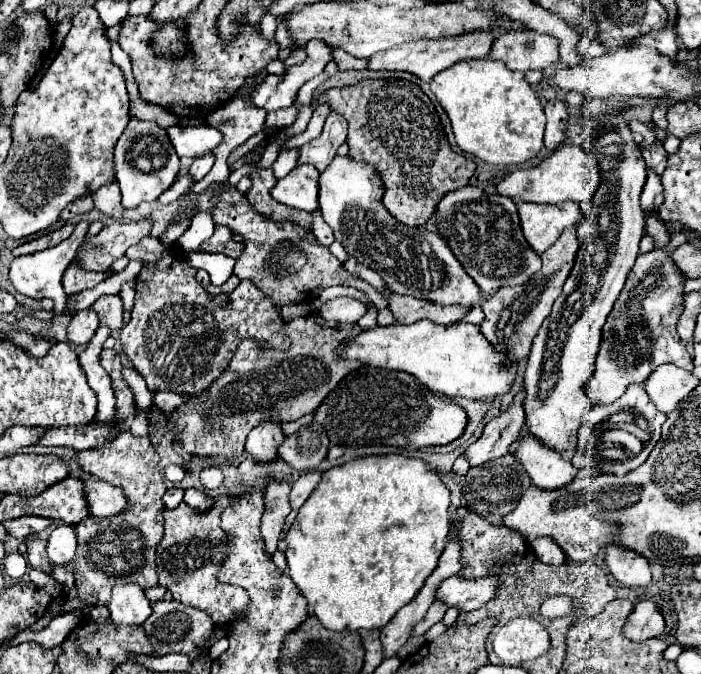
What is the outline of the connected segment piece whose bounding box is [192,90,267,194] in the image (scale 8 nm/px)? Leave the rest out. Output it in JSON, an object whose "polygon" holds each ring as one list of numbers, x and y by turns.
{"polygon":[[250,90,241,97,231,98,227,102,216,107,216,110,208,113,207,120,209,125,218,129,223,139,220,145,214,149,214,154,216,154,216,164,214,164,214,168,210,170,210,174,208,174,204,180,200,180,200,184,196,184,196,188,192,188,194,194,204,192,204,190,206,190,210,184,214,184,214,182,224,182,224,180,228,180,228,176,230,176,230,166,228,166,226,160,228,160,230,153,246,142,251,136,264,130,266,116,267,112,265,110,252,106,250,102]]}

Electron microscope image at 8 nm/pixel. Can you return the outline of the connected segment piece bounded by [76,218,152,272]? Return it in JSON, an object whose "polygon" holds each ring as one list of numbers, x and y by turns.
{"polygon":[[142,218,138,222,112,222,100,230,98,236,94,236,84,250,80,250,76,256,80,258,82,268,94,270,94,272,104,272,116,262,118,258,124,256,124,252,138,244,142,238,146,238,152,230,152,220]]}

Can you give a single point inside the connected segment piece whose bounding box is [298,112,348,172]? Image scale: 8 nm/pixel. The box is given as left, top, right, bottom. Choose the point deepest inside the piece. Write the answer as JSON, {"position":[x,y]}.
{"position":[320,151]}

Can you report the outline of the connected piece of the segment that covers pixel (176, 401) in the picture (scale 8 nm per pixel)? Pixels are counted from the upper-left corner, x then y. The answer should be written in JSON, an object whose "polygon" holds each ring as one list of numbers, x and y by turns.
{"polygon":[[166,390,154,392,154,404,158,408,162,408,164,412,172,412,174,406,180,406,180,400,182,400,182,396,176,392,166,392]]}

